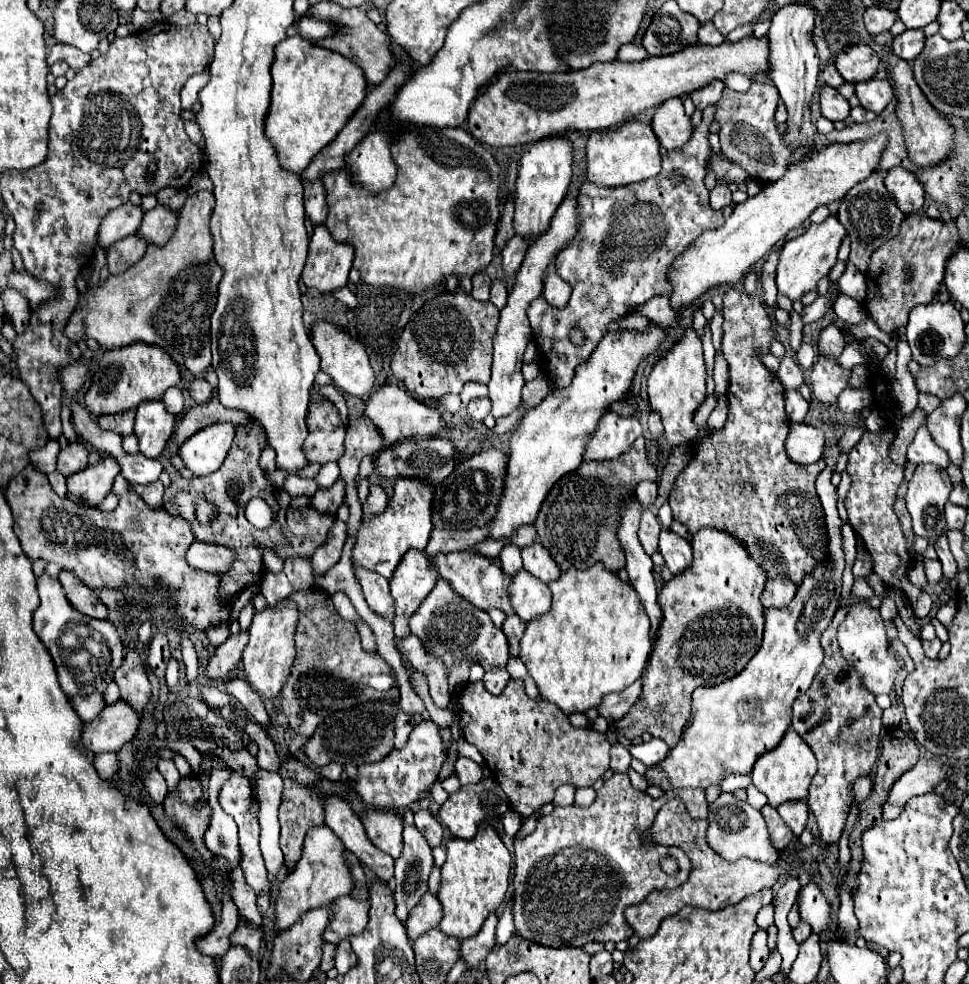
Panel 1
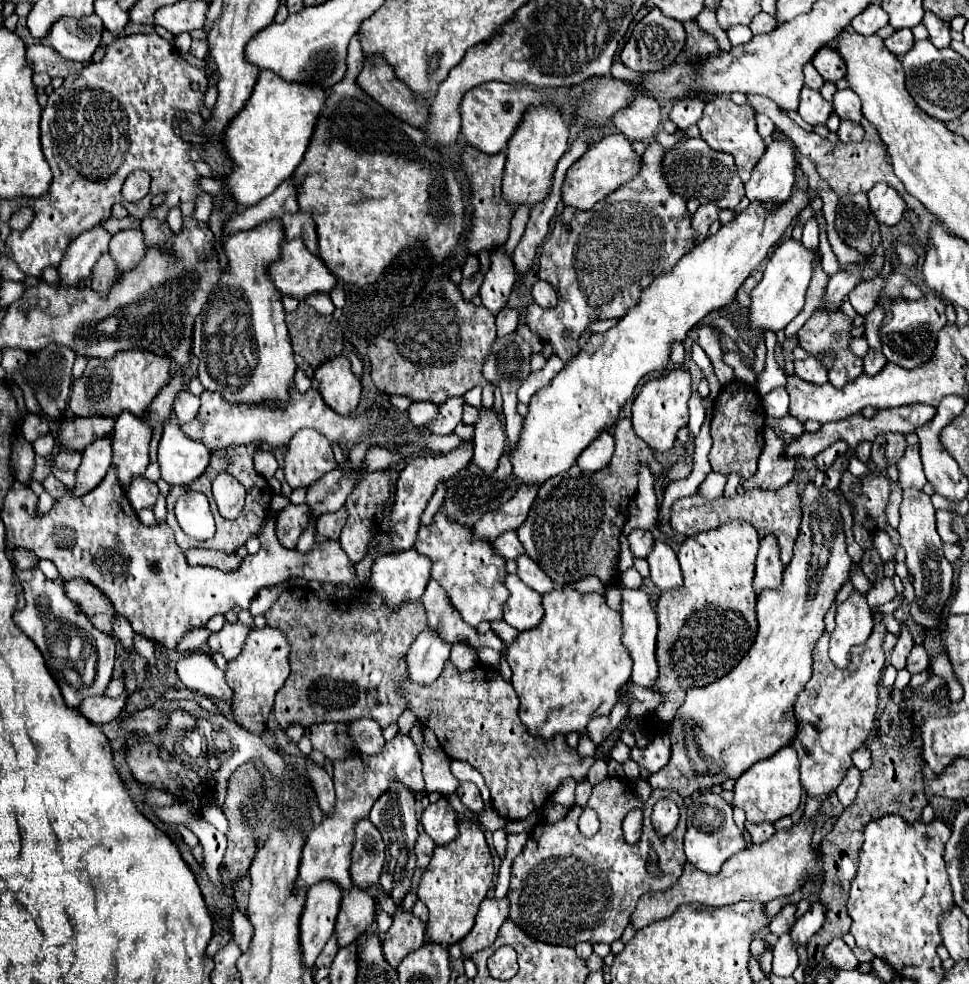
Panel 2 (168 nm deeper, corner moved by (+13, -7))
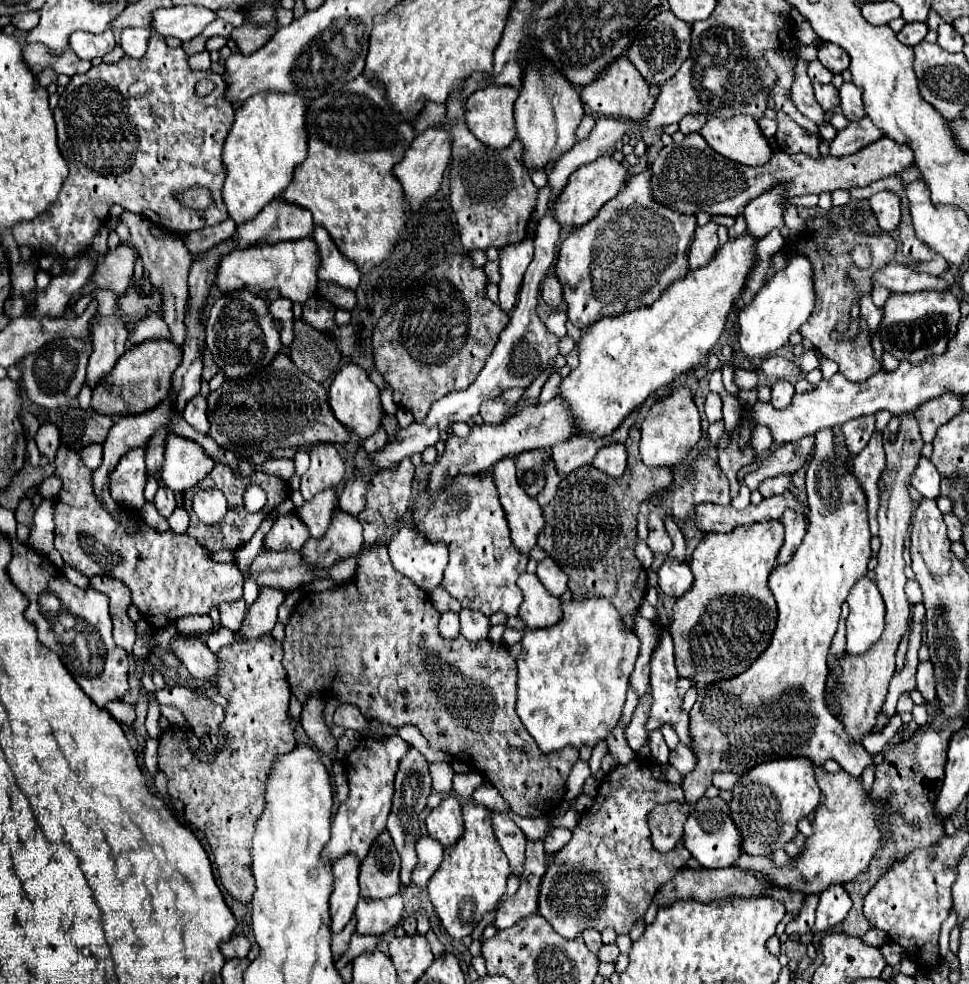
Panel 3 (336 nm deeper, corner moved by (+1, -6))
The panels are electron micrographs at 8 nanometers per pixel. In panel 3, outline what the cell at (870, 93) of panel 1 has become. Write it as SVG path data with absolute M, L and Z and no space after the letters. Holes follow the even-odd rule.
M843 83L839 87L839 107L841 113L849 119L849 121L859 121L865 117L865 109L863 109L863 91L859 87L855 87L853 83Z

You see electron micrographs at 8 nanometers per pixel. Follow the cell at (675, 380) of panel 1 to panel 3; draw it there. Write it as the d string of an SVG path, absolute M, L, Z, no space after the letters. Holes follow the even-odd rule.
M681 387L649 409L649 415L645 417L645 421L641 425L641 443L639 443L641 461L647 467L673 469L687 459L687 455L691 453L691 449L697 445L699 439L701 439L699 411L695 407L691 391L687 387Z

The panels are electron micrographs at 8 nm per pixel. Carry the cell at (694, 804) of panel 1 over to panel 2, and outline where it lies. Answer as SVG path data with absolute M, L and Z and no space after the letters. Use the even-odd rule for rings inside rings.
M605 778L593 786L587 806L593 808L601 820L601 828L593 838L585 838L579 832L577 820L583 808L575 804L569 814L555 824L541 820L531 830L525 848L511 866L511 884L507 892L509 920L513 920L533 940L557 946L575 946L579 942L611 944L619 940L623 930L629 926L629 916L645 892L665 892L665 888L671 888L683 874L683 864L687 860L683 854L687 806L677 792L653 790L649 800L641 804L625 780ZM667 796L671 796L681 808L681 820L671 836L659 840L649 818L653 804ZM635 808L643 808L645 820L641 840L631 846L623 840L621 822L625 814ZM649 850L655 850L659 856L663 872L659 878L653 878L645 868Z

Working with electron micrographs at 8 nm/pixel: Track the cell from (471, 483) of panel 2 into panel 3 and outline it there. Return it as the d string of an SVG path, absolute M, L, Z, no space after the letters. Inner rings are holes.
M525 451L515 457L517 477L531 497L537 497L545 485L545 463L553 461L549 451Z

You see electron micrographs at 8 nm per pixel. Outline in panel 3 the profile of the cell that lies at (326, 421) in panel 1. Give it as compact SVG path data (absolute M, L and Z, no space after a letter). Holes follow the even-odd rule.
M315 445L311 451L311 465L301 477L301 493L305 501L311 501L317 493L335 487L343 481L345 465L333 445Z

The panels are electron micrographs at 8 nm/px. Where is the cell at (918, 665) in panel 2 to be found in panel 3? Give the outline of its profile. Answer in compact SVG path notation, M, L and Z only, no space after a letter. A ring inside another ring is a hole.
M929 661L919 663L917 667L917 691L923 695L927 705L933 705L937 701L935 697L935 677L933 677L933 665Z

